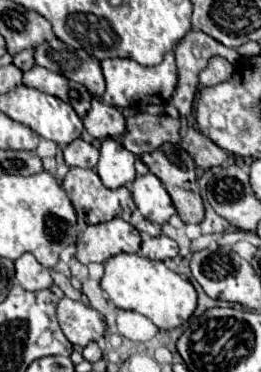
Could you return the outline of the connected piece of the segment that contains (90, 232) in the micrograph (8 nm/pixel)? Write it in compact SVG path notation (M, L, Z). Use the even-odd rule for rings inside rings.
M115 217L105 223L89 225L77 239L77 259L81 263L91 263L91 261L101 261L105 263L107 259L119 255L119 253L137 253L141 247L141 237L139 231Z

